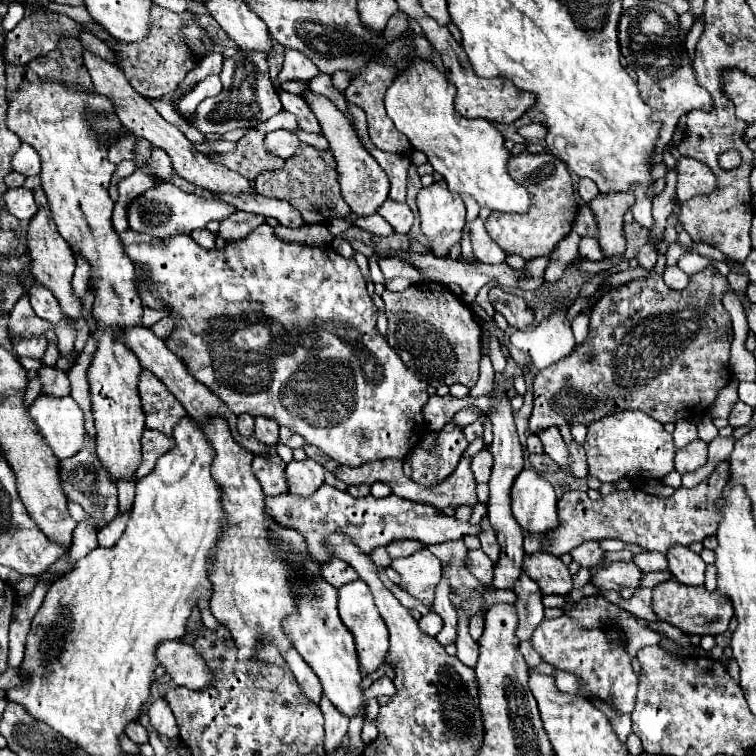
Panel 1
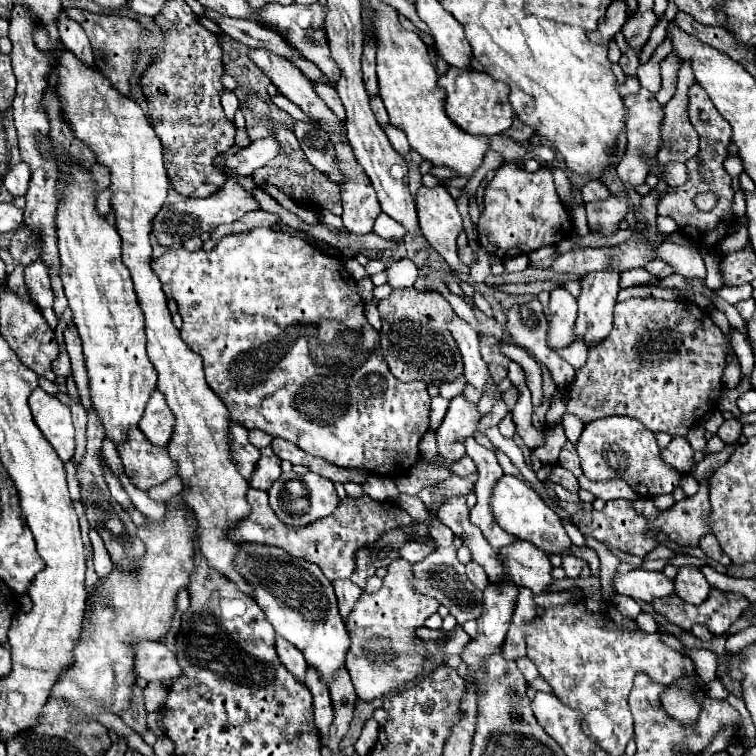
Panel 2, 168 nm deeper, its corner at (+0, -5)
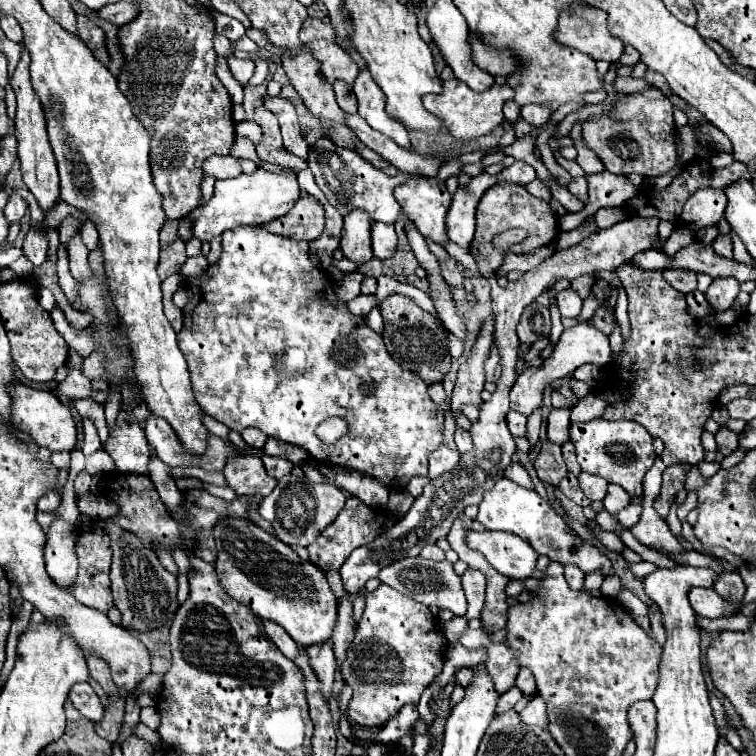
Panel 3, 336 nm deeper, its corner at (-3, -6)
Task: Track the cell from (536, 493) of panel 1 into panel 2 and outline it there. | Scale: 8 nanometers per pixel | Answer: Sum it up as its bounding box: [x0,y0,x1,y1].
[491,475,571,553]

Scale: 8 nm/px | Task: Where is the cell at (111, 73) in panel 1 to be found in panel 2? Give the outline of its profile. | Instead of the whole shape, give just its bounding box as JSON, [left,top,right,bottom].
[57,11,97,67]

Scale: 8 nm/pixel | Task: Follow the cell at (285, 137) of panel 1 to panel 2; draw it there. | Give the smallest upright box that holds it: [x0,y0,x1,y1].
[227,137,279,175]

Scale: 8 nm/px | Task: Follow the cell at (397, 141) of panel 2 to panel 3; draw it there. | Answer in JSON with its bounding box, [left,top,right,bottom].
[352,70,410,148]

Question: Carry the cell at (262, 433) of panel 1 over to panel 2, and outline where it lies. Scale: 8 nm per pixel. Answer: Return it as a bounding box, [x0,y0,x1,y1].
[249,429,273,449]

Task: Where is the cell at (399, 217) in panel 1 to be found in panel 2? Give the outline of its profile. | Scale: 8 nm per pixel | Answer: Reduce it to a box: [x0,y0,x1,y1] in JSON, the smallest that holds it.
[375,213,405,239]

